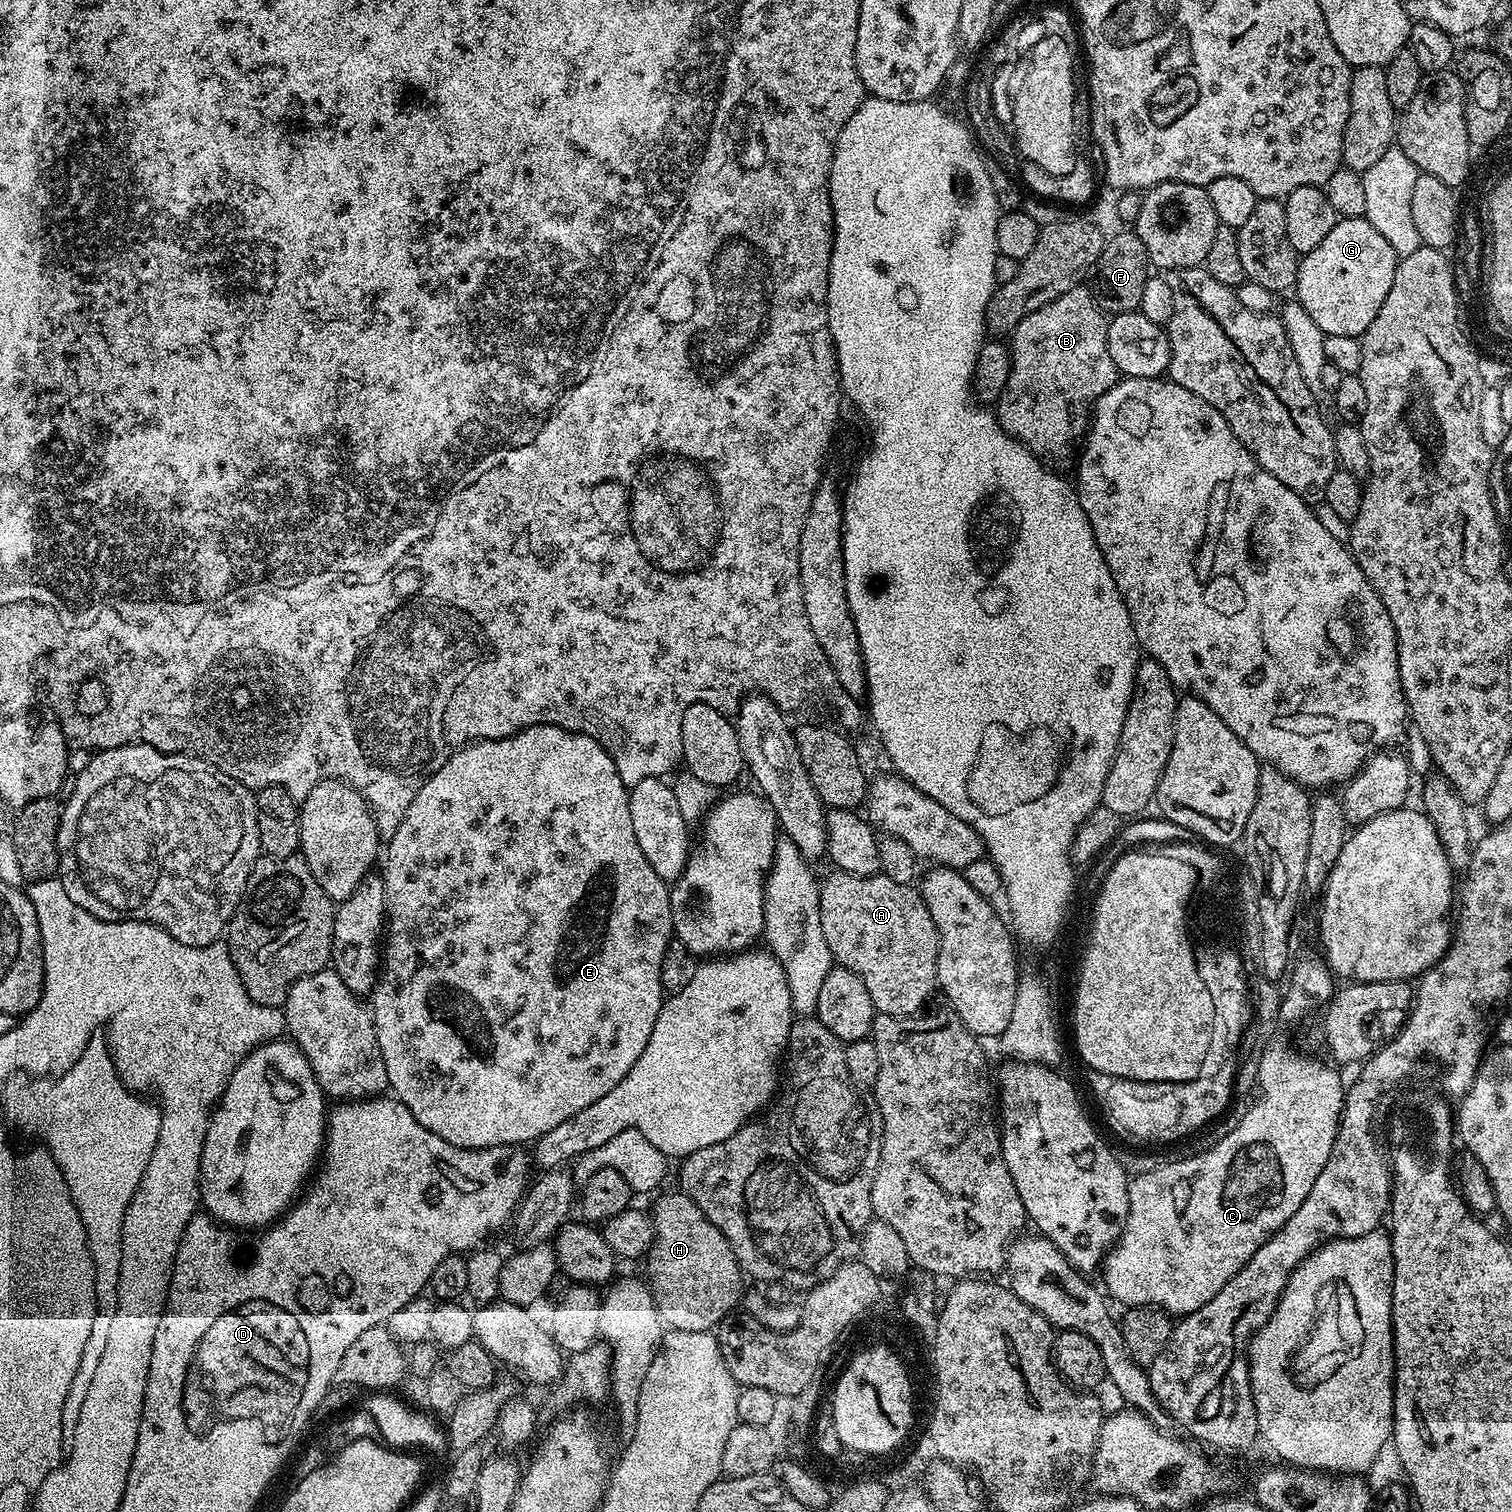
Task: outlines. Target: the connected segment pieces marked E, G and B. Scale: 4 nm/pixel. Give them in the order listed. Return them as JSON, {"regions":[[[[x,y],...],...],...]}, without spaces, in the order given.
{"regions":[[[[539,724],[530,726],[516,732],[513,736],[507,736],[501,740],[478,740],[468,744],[460,751],[454,753],[414,794],[414,802],[410,802],[410,810],[406,810],[406,818],[402,818],[402,826],[387,841],[386,856],[388,852],[388,865],[382,871],[384,882],[384,903],[386,905],[386,943],[382,948],[382,971],[379,973],[376,987],[370,993],[370,1011],[372,1021],[378,1034],[378,1046],[382,1050],[382,1058],[386,1062],[386,1074],[388,1075],[388,1087],[391,1095],[426,1126],[438,1138],[450,1142],[459,1148],[489,1148],[490,1146],[502,1146],[514,1144],[517,1146],[531,1145],[546,1130],[554,1130],[561,1122],[566,1122],[578,1110],[586,1110],[602,1094],[610,1094],[626,1074],[630,1074],[630,1066],[638,1062],[642,1050],[646,1050],[646,1042],[650,1042],[650,1030],[654,1030],[654,1022],[660,1013],[660,1007],[664,1005],[666,991],[660,981],[660,975],[664,972],[664,955],[668,952],[668,943],[673,943],[672,931],[672,897],[669,885],[658,874],[654,874],[654,866],[646,862],[646,854],[642,854],[642,846],[638,846],[638,837],[634,835],[634,822],[630,822],[630,802],[628,801],[629,785],[618,778],[618,770],[610,758],[608,751],[598,741],[589,736],[583,736],[577,732],[571,732],[558,726]]],[[[1365,218],[1337,219],[1334,230],[1301,259],[1294,296],[1325,336],[1348,335],[1357,338],[1374,322],[1390,286],[1398,255]]],[[[1085,288],[1071,289],[1018,322],[1010,333],[1010,378],[1000,393],[1000,399],[994,404],[994,415],[1002,430],[1026,445],[1044,465],[1053,470],[1064,470],[1071,460],[1073,463],[1090,427],[1090,413],[1096,400],[1111,390],[1118,379],[1108,353],[1106,329],[1109,317],[1097,304],[1095,295]]]]}

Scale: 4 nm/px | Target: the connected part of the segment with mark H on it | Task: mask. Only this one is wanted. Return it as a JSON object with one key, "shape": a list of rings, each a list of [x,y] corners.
{"shape":[[[675,1190],[669,1196],[664,1196],[650,1209],[654,1238],[652,1247],[646,1255],[648,1276],[646,1283],[651,1289],[658,1314],[663,1323],[673,1332],[712,1332],[726,1317],[737,1311],[736,1303],[740,1300],[740,1291],[744,1284],[740,1281],[742,1269],[736,1260],[734,1250],[730,1250],[730,1242],[698,1210],[698,1206],[683,1191]]]}

